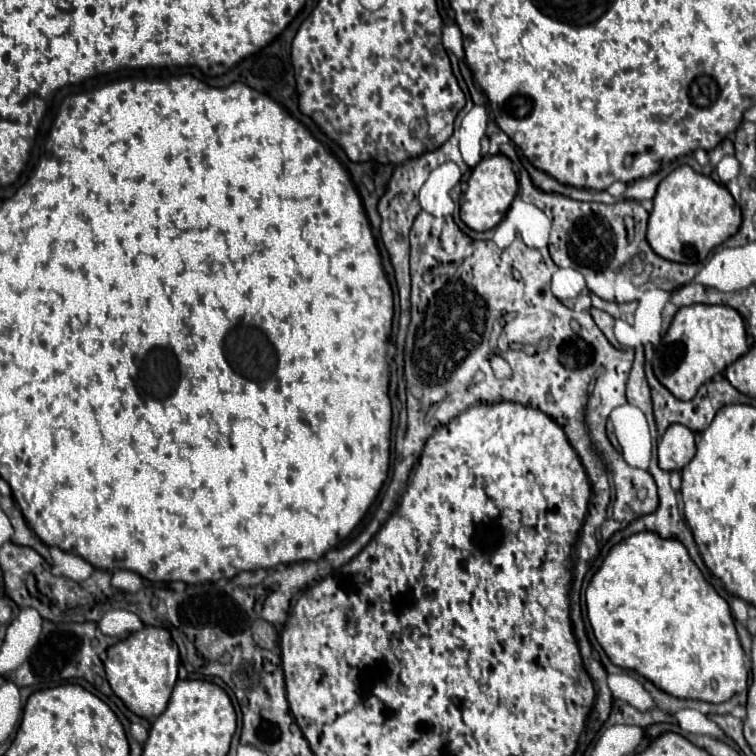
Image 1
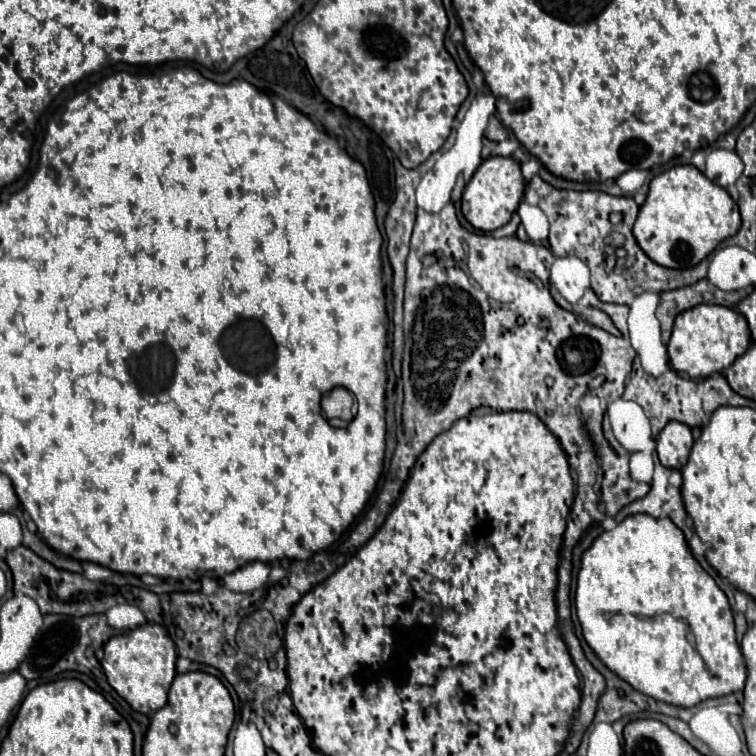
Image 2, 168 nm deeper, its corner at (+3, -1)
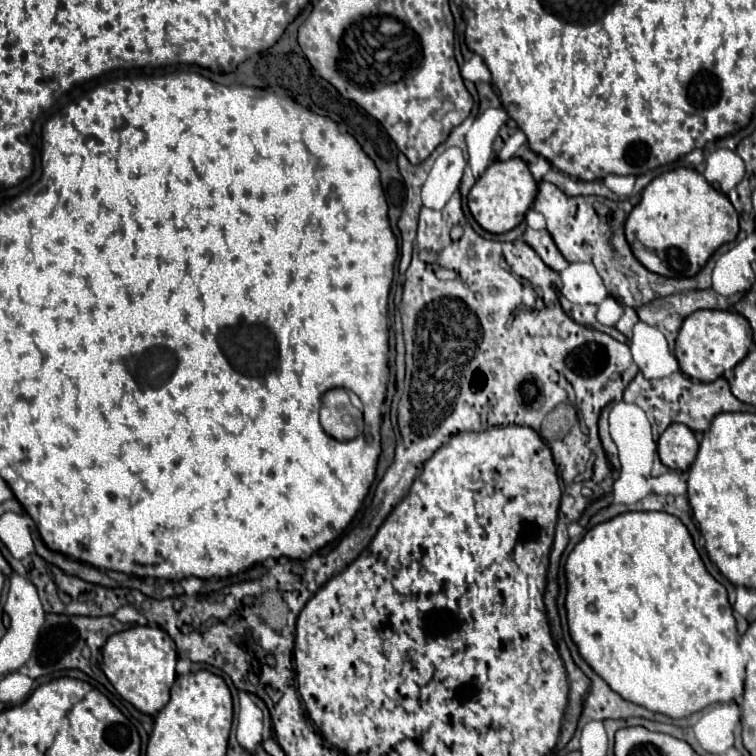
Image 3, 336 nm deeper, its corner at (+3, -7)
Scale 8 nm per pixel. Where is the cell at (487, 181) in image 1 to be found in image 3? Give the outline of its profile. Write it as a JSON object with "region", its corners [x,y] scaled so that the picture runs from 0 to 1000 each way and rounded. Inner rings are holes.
{"region":[[[680,208],[672,213],[653,213],[638,234],[627,242],[627,247],[619,255],[619,276],[630,295],[646,306],[646,308],[669,308],[680,303],[701,276],[706,261],[709,261],[709,239],[698,226],[698,218]]]}

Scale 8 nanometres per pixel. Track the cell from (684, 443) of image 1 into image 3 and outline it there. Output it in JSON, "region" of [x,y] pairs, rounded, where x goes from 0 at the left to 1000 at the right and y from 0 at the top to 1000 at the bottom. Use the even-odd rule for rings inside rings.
{"region":[[[889,560],[870,581],[870,602],[873,610],[892,623],[910,623],[915,610],[921,607],[923,583],[910,565],[902,560]]]}

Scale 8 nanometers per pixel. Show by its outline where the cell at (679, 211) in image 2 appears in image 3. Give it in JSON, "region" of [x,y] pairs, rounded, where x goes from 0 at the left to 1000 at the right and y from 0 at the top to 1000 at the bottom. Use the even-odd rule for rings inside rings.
{"region":[[[897,221],[870,231],[860,239],[849,255],[847,269],[836,276],[828,292],[828,316],[841,343],[862,361],[878,366],[915,366],[921,364],[939,337],[958,321],[971,319],[976,311],[976,282],[963,261],[947,253],[921,224]]]}

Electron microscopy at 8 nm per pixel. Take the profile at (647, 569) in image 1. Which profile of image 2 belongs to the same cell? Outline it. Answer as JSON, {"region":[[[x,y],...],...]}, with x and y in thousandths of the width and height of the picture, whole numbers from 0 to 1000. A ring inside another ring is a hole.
{"region":[[[854,679],[847,681],[831,681],[823,692],[817,692],[815,700],[810,702],[796,702],[783,721],[770,731],[770,747],[765,755],[765,766],[762,766],[762,787],[759,787],[759,798],[762,798],[762,813],[770,829],[770,840],[775,845],[775,851],[780,853],[780,858],[791,866],[791,872],[810,888],[815,890],[823,901],[831,901],[841,914],[886,930],[886,933],[899,933],[899,935],[918,935],[926,927],[934,927],[939,922],[958,922],[974,914],[984,911],[984,901],[987,901],[987,877],[979,861],[979,853],[974,848],[974,837],[971,837],[971,816],[968,816],[968,806],[963,798],[963,790],[958,787],[958,782],[947,774],[947,769],[926,750],[926,745],[915,737],[910,718],[905,713],[905,705],[884,687],[884,684],[862,684]]]}

